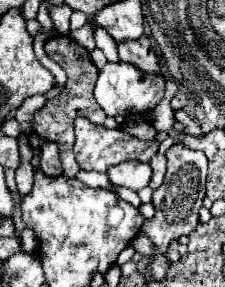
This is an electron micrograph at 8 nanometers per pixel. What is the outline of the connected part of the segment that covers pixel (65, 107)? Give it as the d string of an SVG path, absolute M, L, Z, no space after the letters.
M56 36L56 38L48 38L46 44L44 44L44 50L48 54L48 58L52 58L54 62L58 62L64 70L66 70L66 86L64 90L48 100L36 114L34 114L34 120L32 120L32 128L34 128L34 134L40 138L40 140L48 140L48 142L56 142L58 144L58 150L60 150L60 164L62 164L62 176L66 178L74 178L76 172L80 170L78 164L74 162L74 154L72 154L72 144L74 144L74 120L78 116L84 116L88 118L90 122L94 124L104 124L106 120L106 114L104 110L98 106L98 102L94 100L94 84L96 84L96 78L98 78L98 68L92 64L90 60L90 54L86 48L82 48L80 44L76 44L72 38L68 36Z

